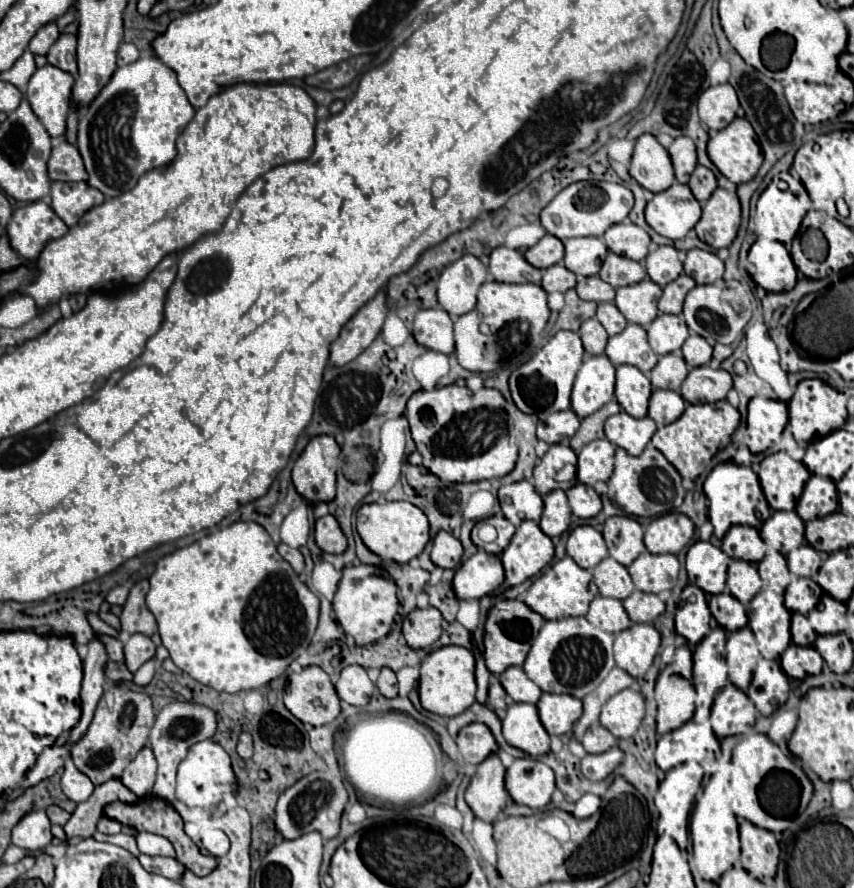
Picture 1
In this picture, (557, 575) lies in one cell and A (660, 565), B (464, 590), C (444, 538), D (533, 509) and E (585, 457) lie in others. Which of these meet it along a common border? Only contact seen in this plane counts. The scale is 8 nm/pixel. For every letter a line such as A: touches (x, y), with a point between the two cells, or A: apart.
A: apart
B: apart
C: apart
D: apart
E: apart

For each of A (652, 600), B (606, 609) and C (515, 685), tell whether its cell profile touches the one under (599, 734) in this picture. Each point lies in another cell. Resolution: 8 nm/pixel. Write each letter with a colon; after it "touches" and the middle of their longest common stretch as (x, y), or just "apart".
A: apart
B: apart
C: apart

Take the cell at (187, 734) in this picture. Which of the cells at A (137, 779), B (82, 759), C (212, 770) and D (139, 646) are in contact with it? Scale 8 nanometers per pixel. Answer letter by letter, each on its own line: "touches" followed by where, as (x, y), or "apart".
A: touches (156, 766)
B: touches (151, 728)
C: touches (183, 759)
D: apart

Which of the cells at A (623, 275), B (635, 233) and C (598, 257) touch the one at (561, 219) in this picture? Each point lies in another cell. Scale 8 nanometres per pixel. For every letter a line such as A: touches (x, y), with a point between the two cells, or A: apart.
A: apart
B: touches (612, 225)
C: touches (583, 236)

